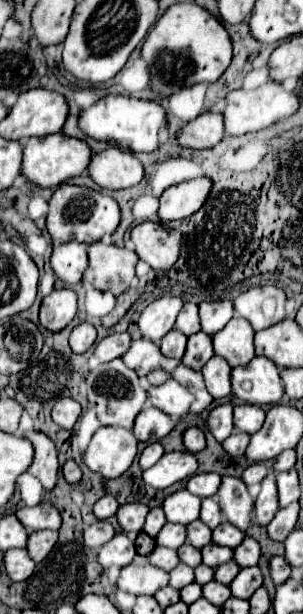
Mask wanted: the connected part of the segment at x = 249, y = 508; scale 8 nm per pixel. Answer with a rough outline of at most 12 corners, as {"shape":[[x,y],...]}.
{"shape":[[223,477],[217,497],[225,519],[247,531],[253,497],[237,477]]}

